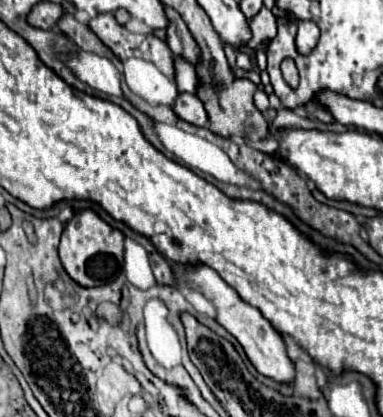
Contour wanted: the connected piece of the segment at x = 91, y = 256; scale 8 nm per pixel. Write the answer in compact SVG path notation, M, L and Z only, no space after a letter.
M82 211L74 215L62 233L60 239L60 261L66 273L82 287L100 287L114 283L122 273L124 263L124 235L102 221L94 211Z

